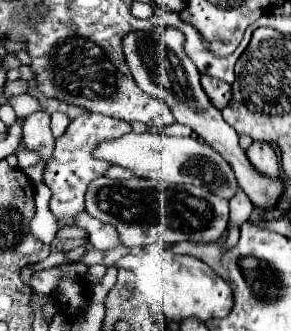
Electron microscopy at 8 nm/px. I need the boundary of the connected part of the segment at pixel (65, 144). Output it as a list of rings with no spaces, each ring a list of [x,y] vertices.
[[[84,113],[76,119],[70,121],[66,133],[62,137],[56,139],[52,157],[48,159],[44,173],[42,173],[42,181],[50,187],[52,191],[52,199],[50,199],[50,211],[54,213],[54,217],[64,219],[66,225],[72,225],[72,217],[80,211],[84,211],[84,193],[90,185],[90,181],[94,181],[96,177],[104,175],[104,171],[110,167],[110,163],[106,161],[98,161],[90,155],[90,151],[104,139],[114,139],[120,137],[124,133],[130,133],[130,123],[126,121],[118,121],[106,115],[96,115],[96,113]]]

